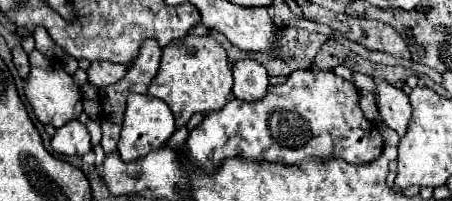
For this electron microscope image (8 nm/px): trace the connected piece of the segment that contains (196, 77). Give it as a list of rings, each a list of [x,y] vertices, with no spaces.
[[[187,35],[179,39],[179,43],[171,43],[171,47],[163,49],[161,67],[149,85],[149,95],[163,99],[171,107],[177,127],[183,127],[193,113],[221,109],[227,103],[231,85],[231,63],[225,49],[211,35]]]

